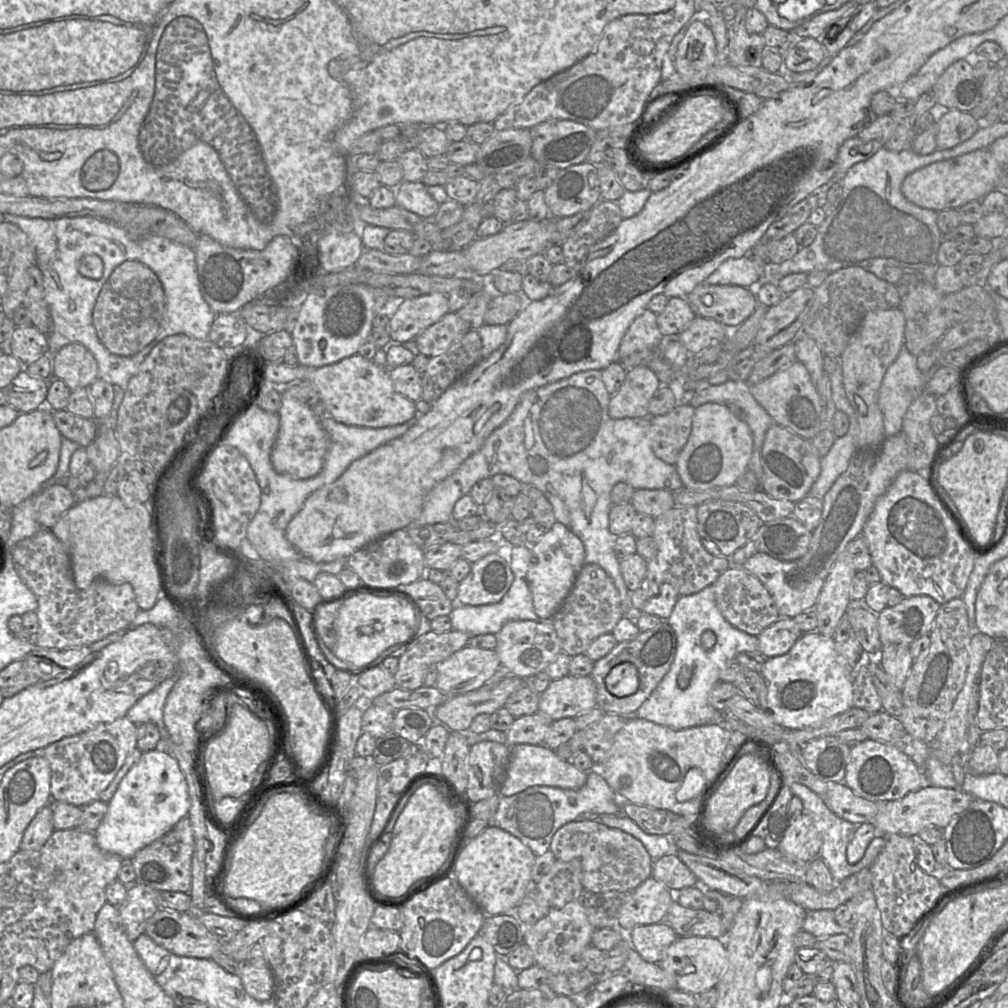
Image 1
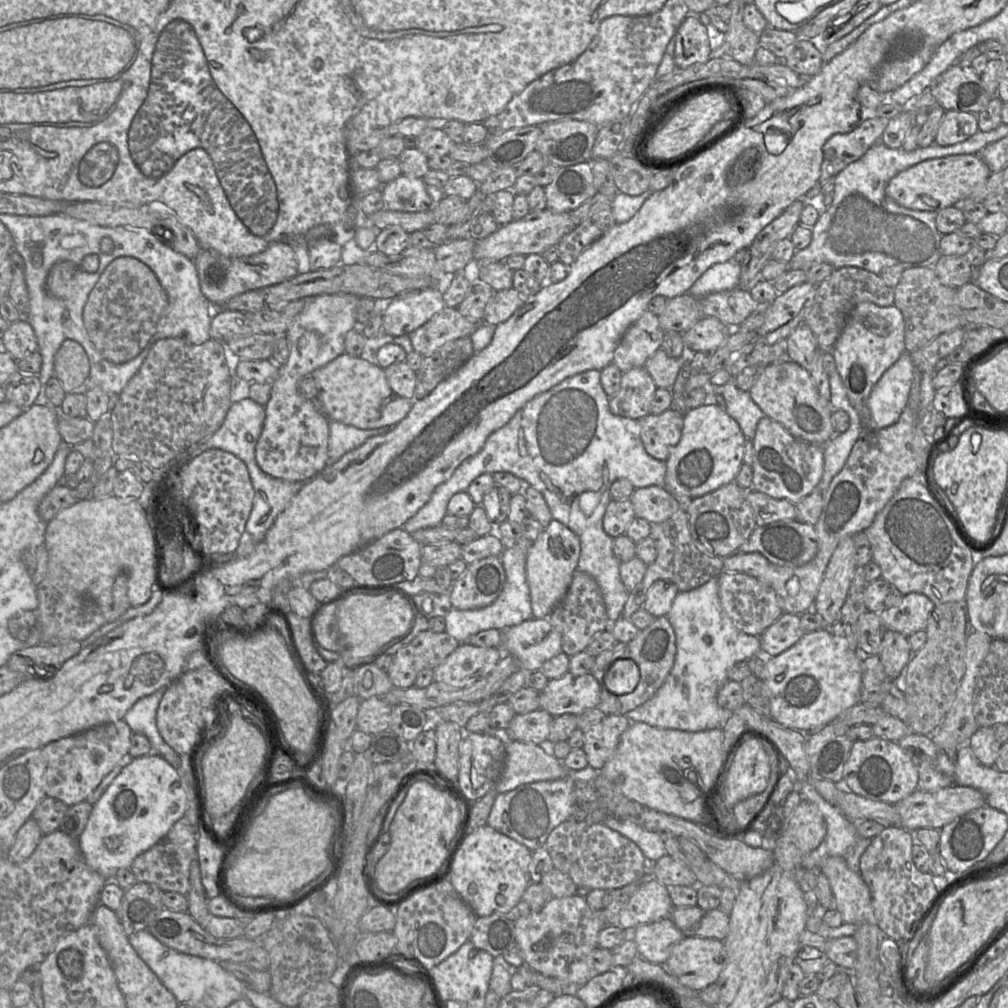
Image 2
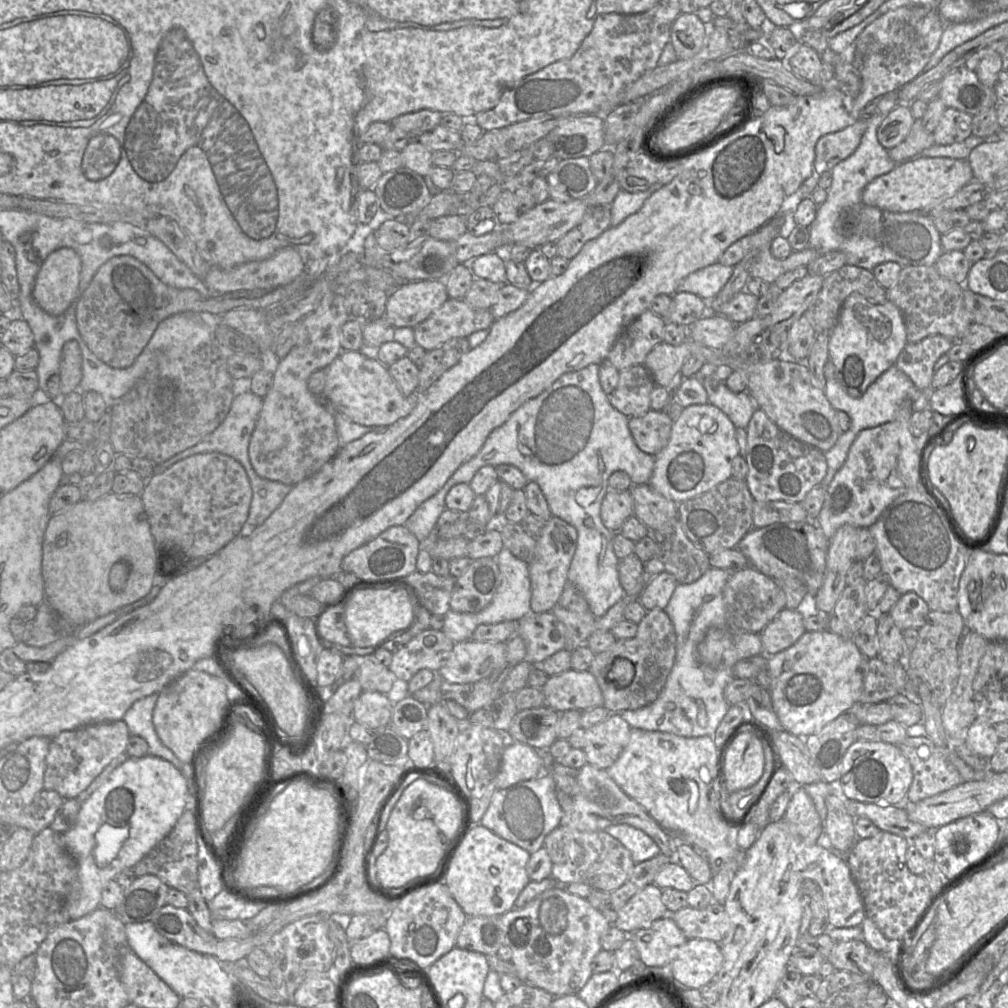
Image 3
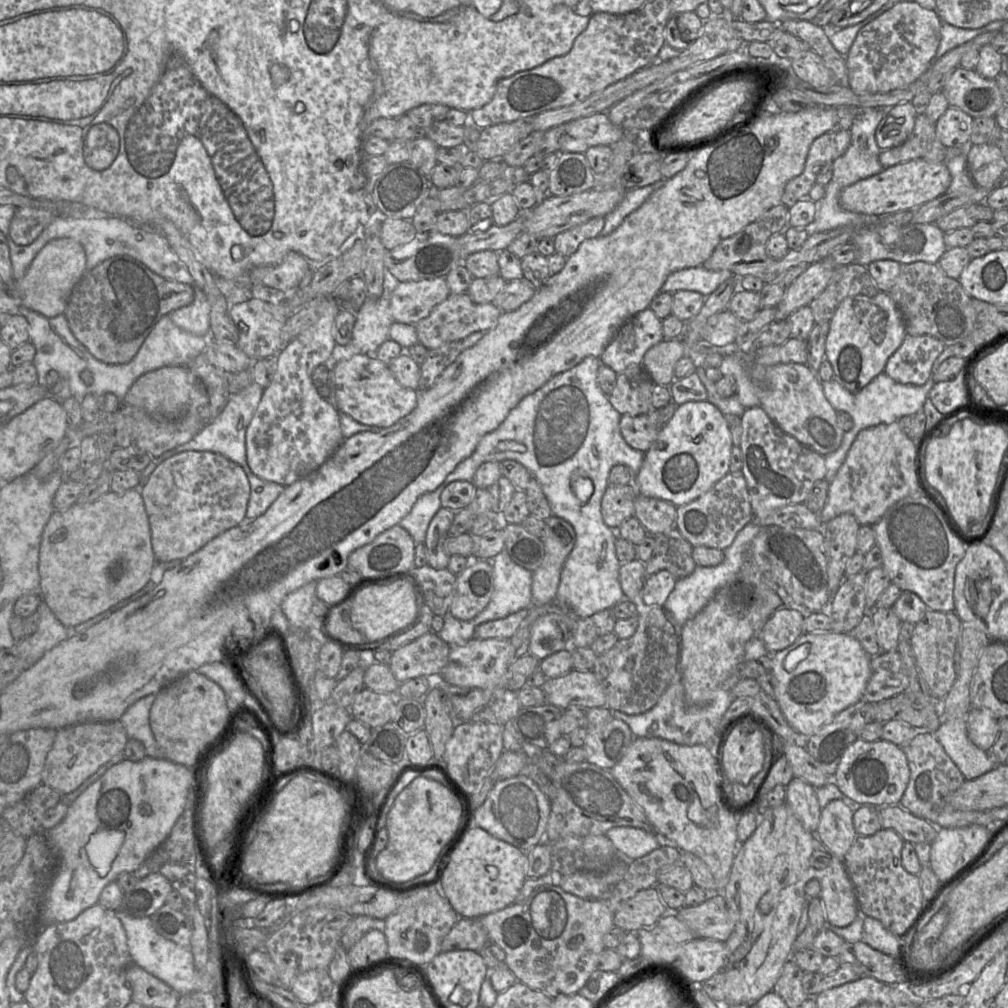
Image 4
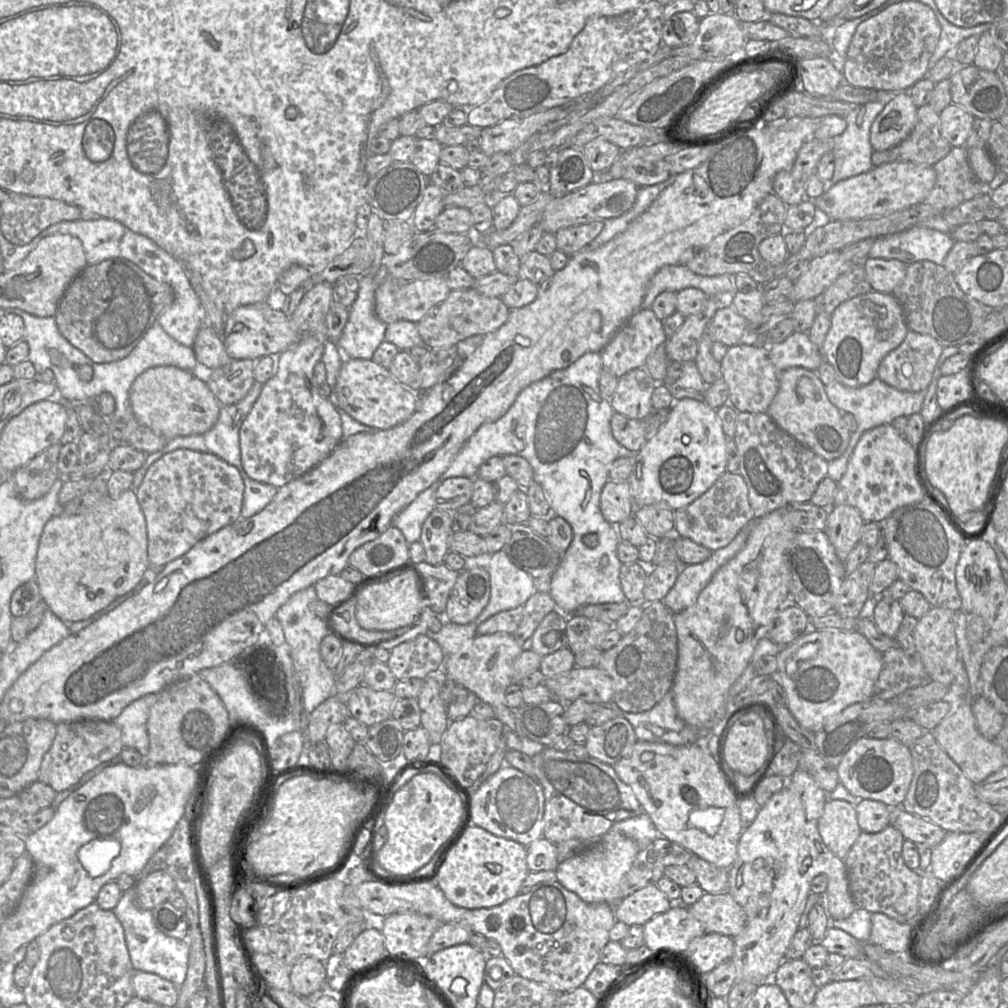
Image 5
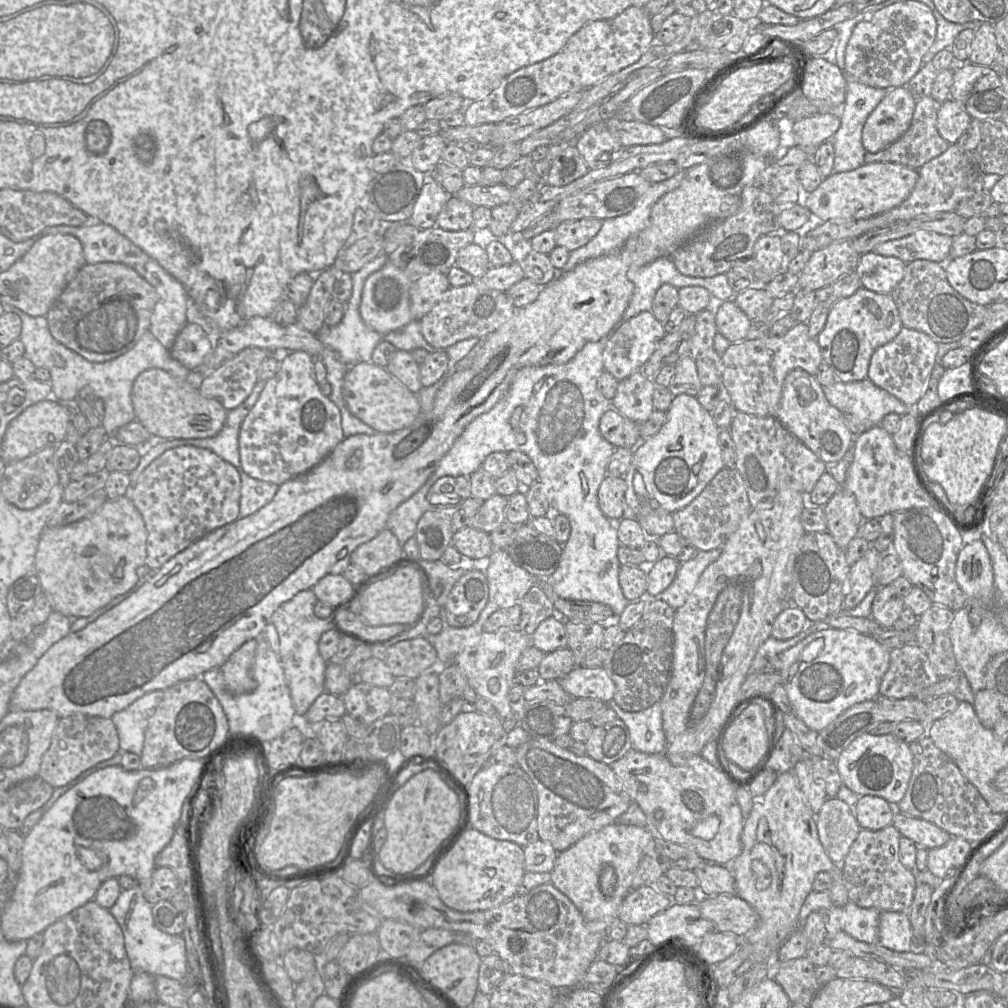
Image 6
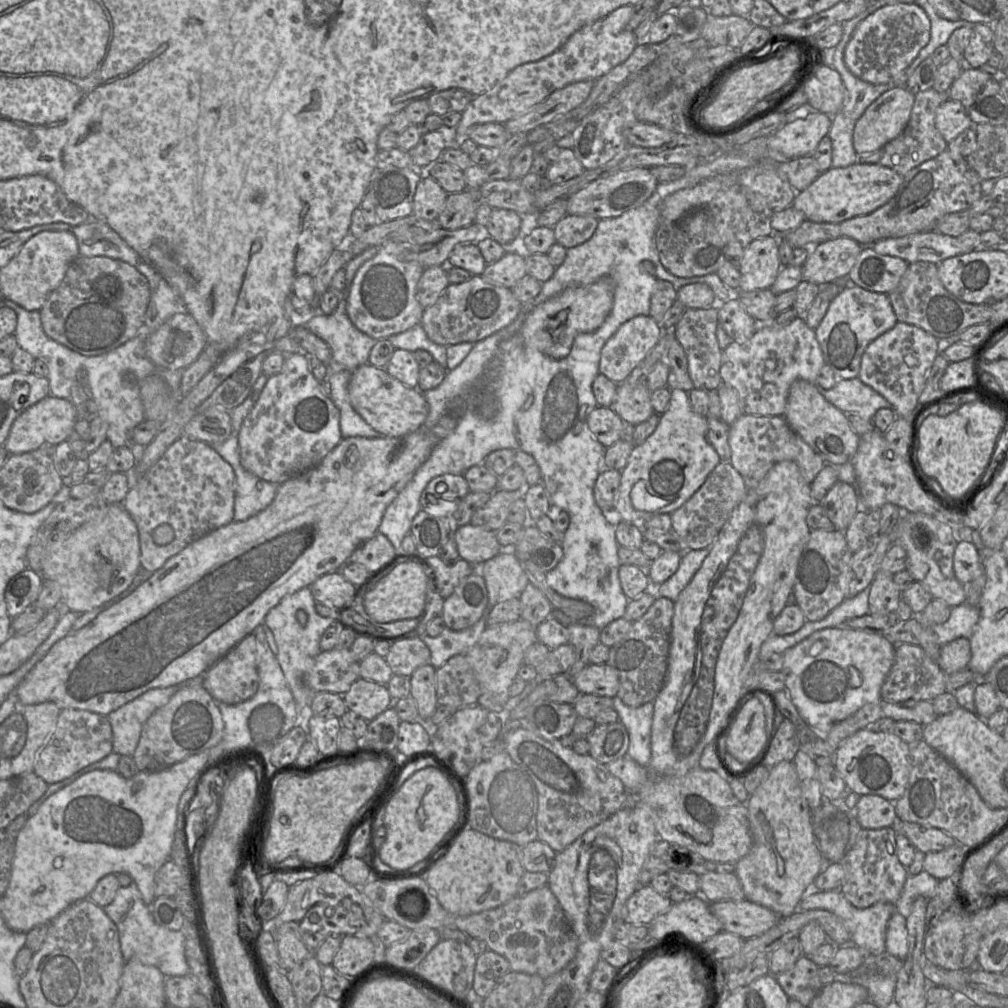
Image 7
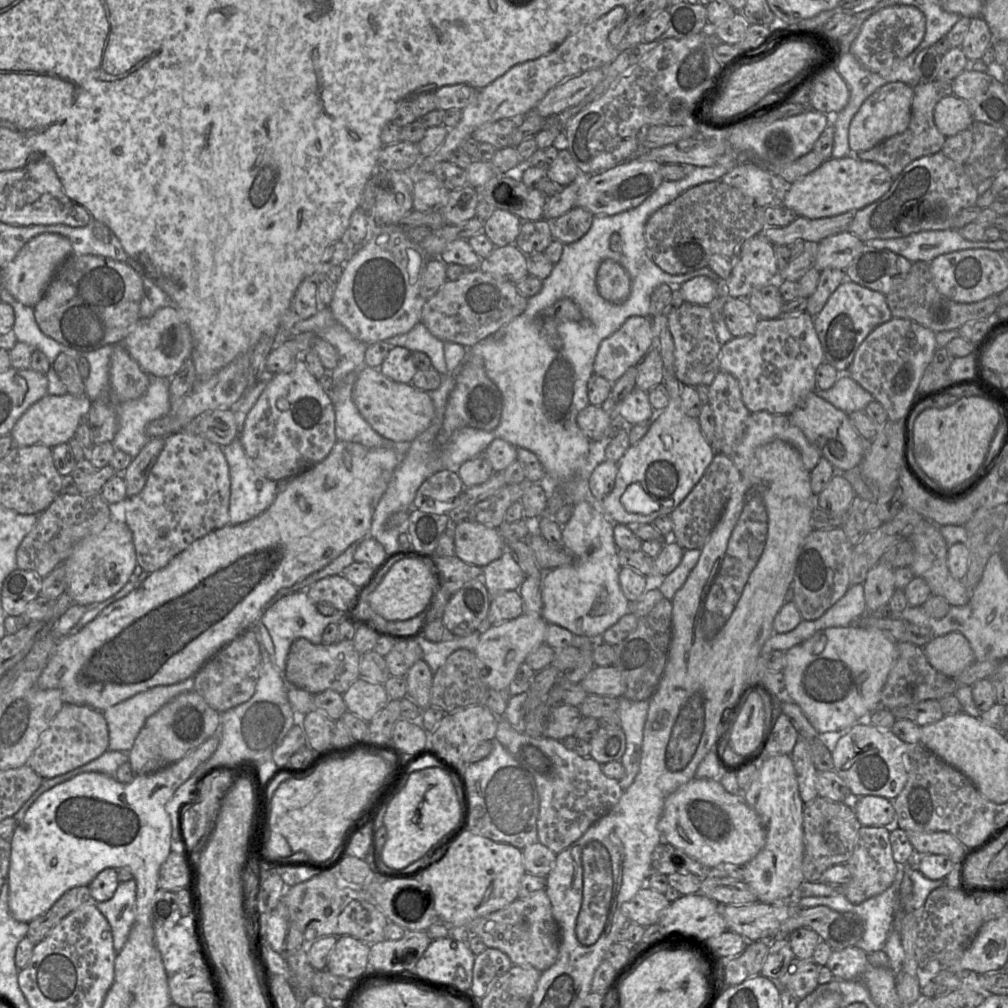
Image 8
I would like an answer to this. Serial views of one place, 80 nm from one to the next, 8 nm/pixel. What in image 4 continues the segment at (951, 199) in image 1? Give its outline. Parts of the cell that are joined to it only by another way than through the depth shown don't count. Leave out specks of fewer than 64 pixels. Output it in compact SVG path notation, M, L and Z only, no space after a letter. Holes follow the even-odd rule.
M914 159L885 168L879 174L862 179L842 190L840 205L845 210L866 215L887 215L920 206L946 193L951 183L951 175L945 162L931 162Z

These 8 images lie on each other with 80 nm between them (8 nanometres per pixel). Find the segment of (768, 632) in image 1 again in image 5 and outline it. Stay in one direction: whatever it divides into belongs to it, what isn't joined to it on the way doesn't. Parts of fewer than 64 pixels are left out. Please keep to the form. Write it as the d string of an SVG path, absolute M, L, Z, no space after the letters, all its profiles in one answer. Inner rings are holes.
M798 606L781 610L767 637L781 646L788 646L810 629L810 619Z

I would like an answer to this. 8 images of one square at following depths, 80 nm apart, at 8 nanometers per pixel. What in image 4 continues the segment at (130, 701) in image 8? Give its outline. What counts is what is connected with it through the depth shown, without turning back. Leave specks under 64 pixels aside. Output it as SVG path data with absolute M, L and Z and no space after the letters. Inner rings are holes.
M150 694L139 699L124 712L119 721L129 739L136 739L143 743L147 757L165 759L149 722L150 710L155 698L156 694Z

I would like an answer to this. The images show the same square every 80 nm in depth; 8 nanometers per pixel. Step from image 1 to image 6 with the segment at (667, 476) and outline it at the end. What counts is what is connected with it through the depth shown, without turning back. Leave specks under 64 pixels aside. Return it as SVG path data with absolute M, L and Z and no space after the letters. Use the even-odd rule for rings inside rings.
M607 335L596 342L588 342L583 346L583 348L576 353L576 355L567 363L560 365L546 365L546 366L528 366L520 369L508 390L505 396L488 412L483 413L476 417L463 431L463 433L456 439L450 450L440 459L437 464L436 469L430 475L426 483L408 500L400 504L389 516L386 529L390 530L398 539L399 544L403 547L408 539L415 536L416 527L419 519L422 515L428 511L428 502L426 499L427 493L432 487L432 485L441 477L444 476L467 476L469 477L472 473L482 467L482 464L486 457L493 452L511 452L511 451L521 451L525 453L527 456L531 458L533 461L537 472L538 472L538 481L542 484L544 489L544 493L548 499L550 506L557 511L565 515L570 522L570 536L567 542L563 545L562 555L560 559L560 564L557 567L556 571L550 575L548 579L548 584L554 593L564 599L569 600L582 600L582 601L592 601L599 602L608 605L614 614L614 620L616 620L620 614L623 612L629 601L625 598L622 589L619 584L619 570L620 563L618 560L618 548L620 546L616 524L617 521L612 521L607 518L600 510L598 506L598 498L597 492L598 488L603 481L603 479L607 476L607 465L609 460L615 450L615 447L609 443L607 440L603 438L599 431L599 422L601 416L608 411L609 409L613 409L612 400L605 399L600 392L597 390L597 380L601 373L604 371L603 367L603 350L604 347L609 340L610 335Z

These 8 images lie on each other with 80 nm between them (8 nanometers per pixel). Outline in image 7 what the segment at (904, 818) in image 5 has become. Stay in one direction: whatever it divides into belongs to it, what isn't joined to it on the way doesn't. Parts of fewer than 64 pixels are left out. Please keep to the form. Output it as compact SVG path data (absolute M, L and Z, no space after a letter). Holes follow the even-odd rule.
M898 820L892 827L896 830L896 834L902 833L905 835L916 850L924 854L945 850L956 843L952 836L938 828Z

